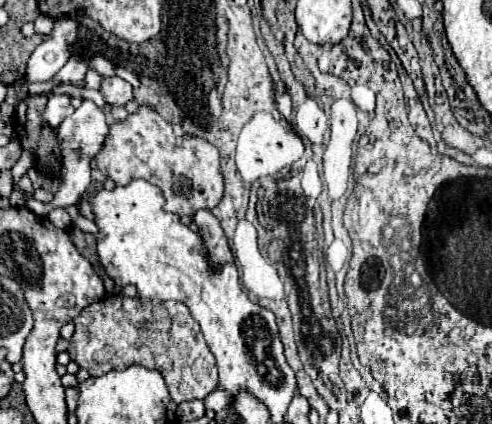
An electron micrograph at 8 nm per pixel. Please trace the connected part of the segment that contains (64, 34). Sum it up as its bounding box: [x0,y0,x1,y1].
[28,19,76,81]

